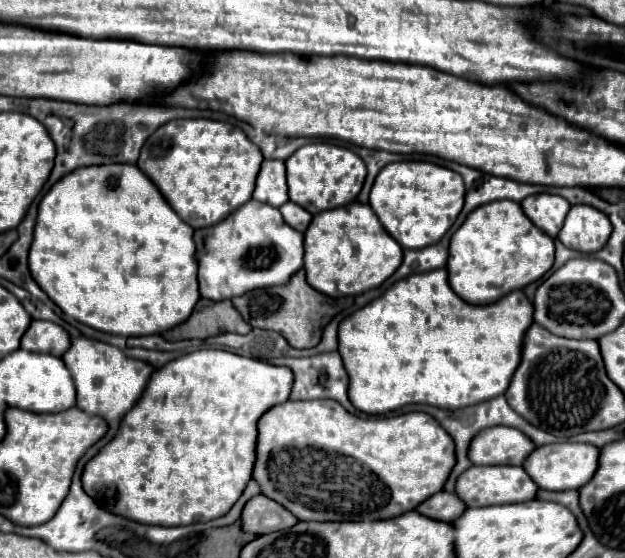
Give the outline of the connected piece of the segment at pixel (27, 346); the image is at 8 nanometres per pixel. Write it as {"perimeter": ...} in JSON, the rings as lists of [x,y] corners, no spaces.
{"perimeter":[[[31,321],[21,339],[21,349],[61,357],[69,349],[69,335],[63,327],[51,321]]]}

